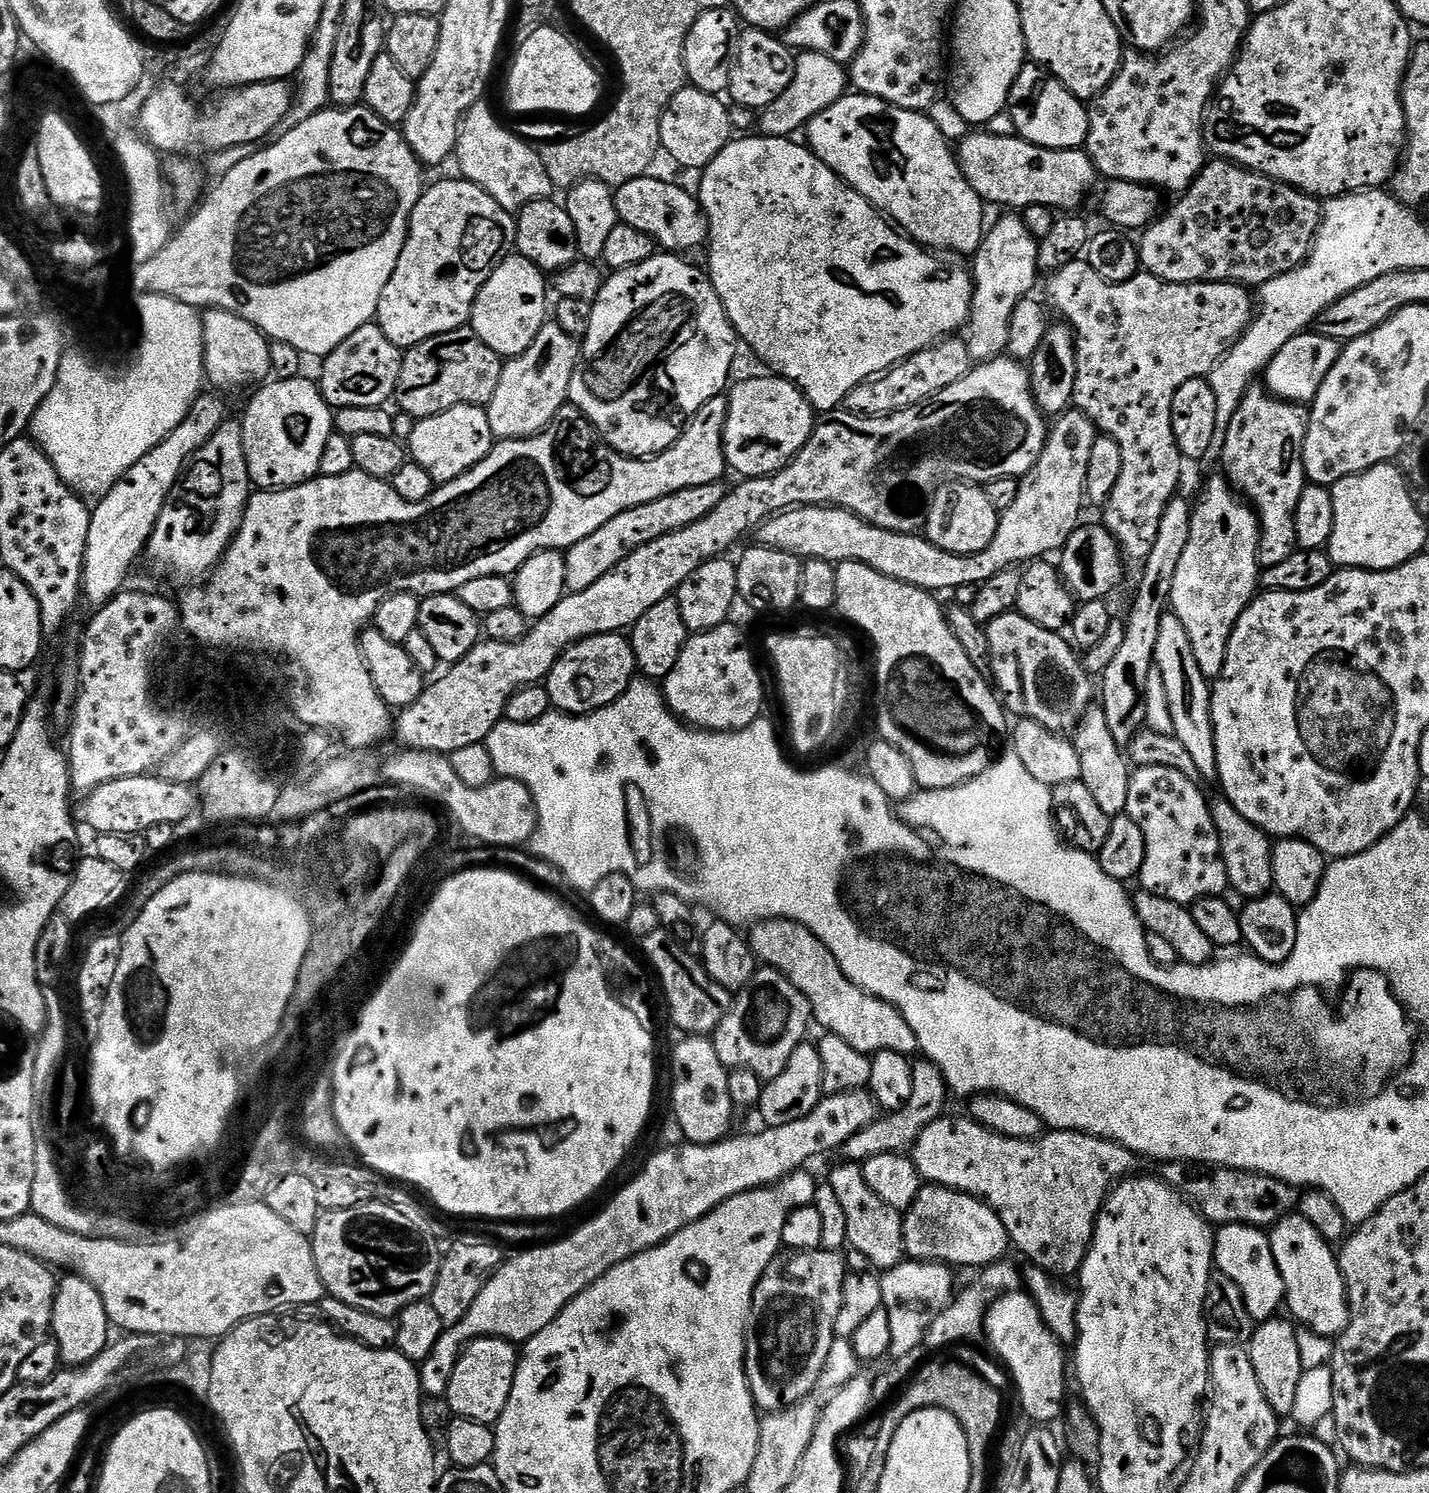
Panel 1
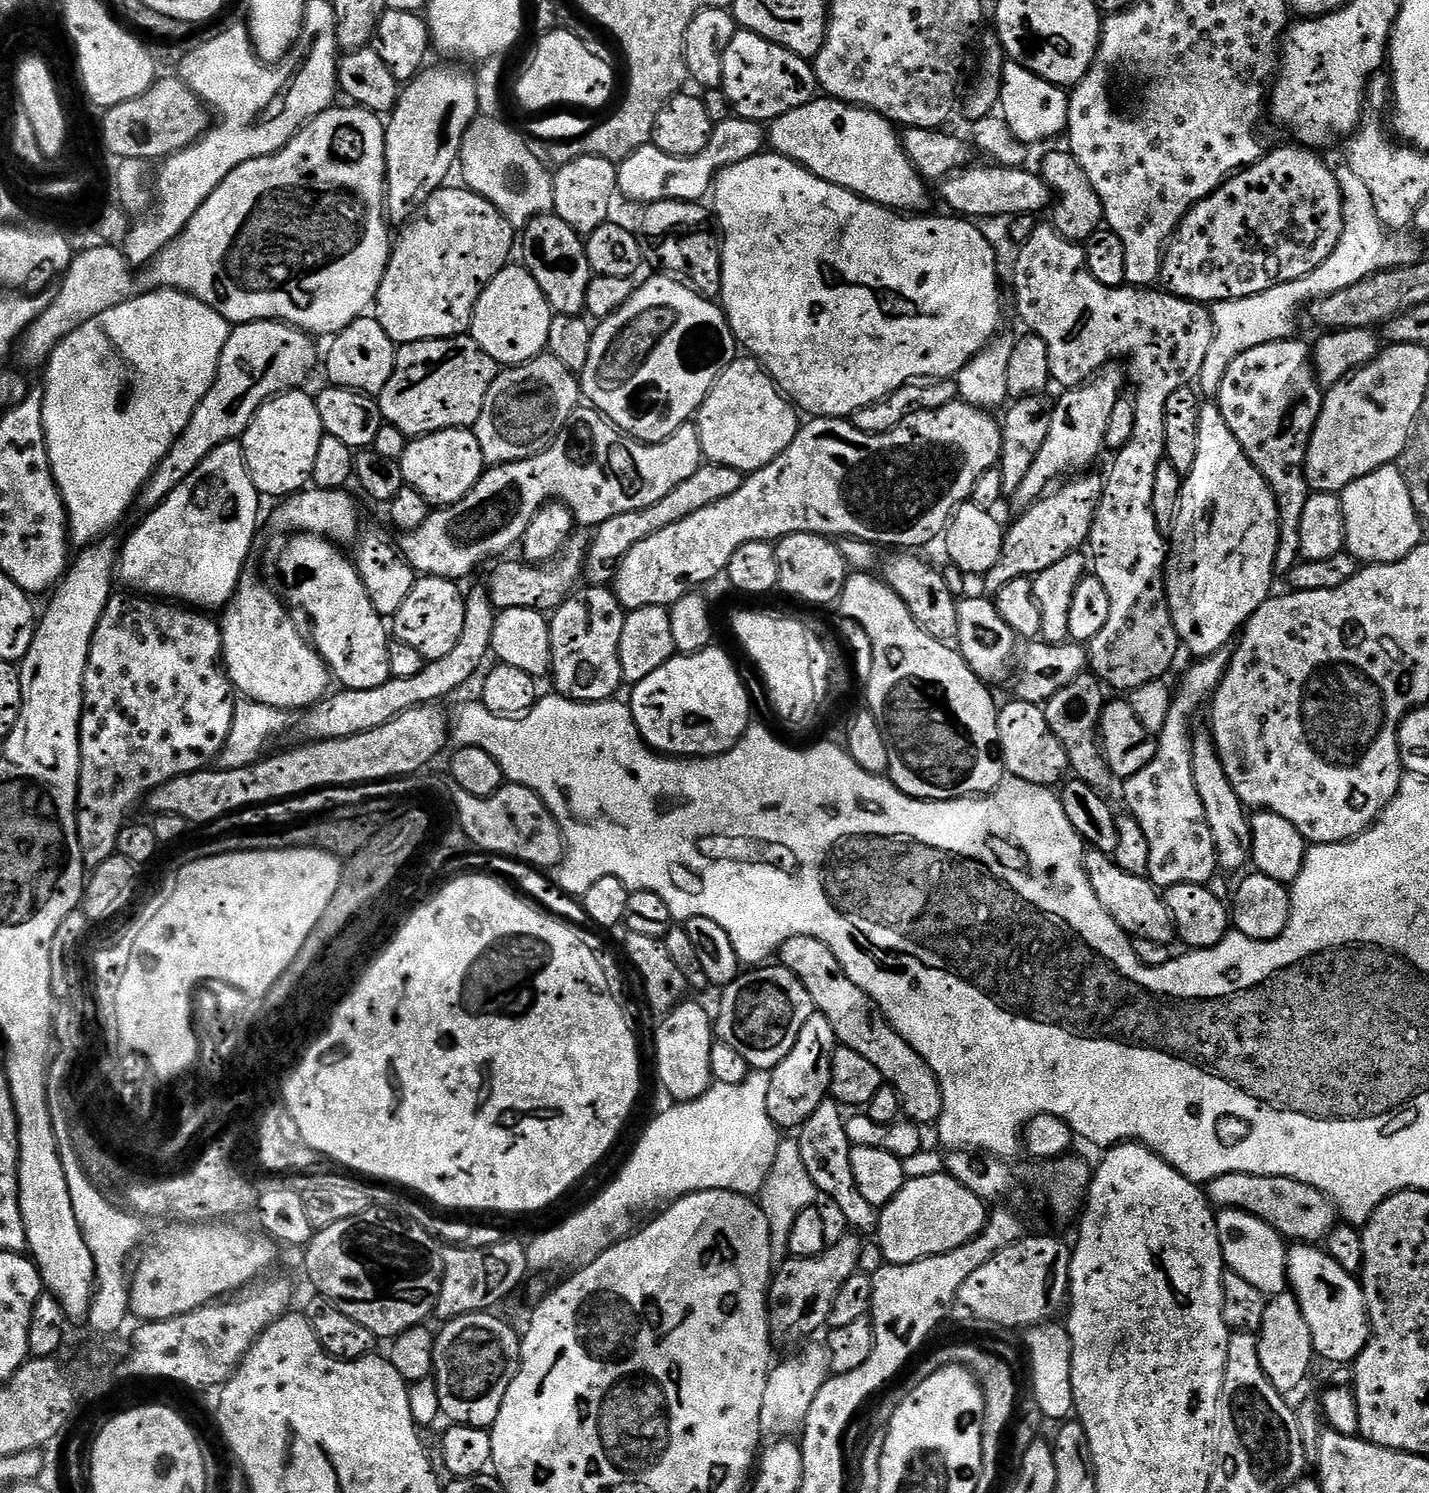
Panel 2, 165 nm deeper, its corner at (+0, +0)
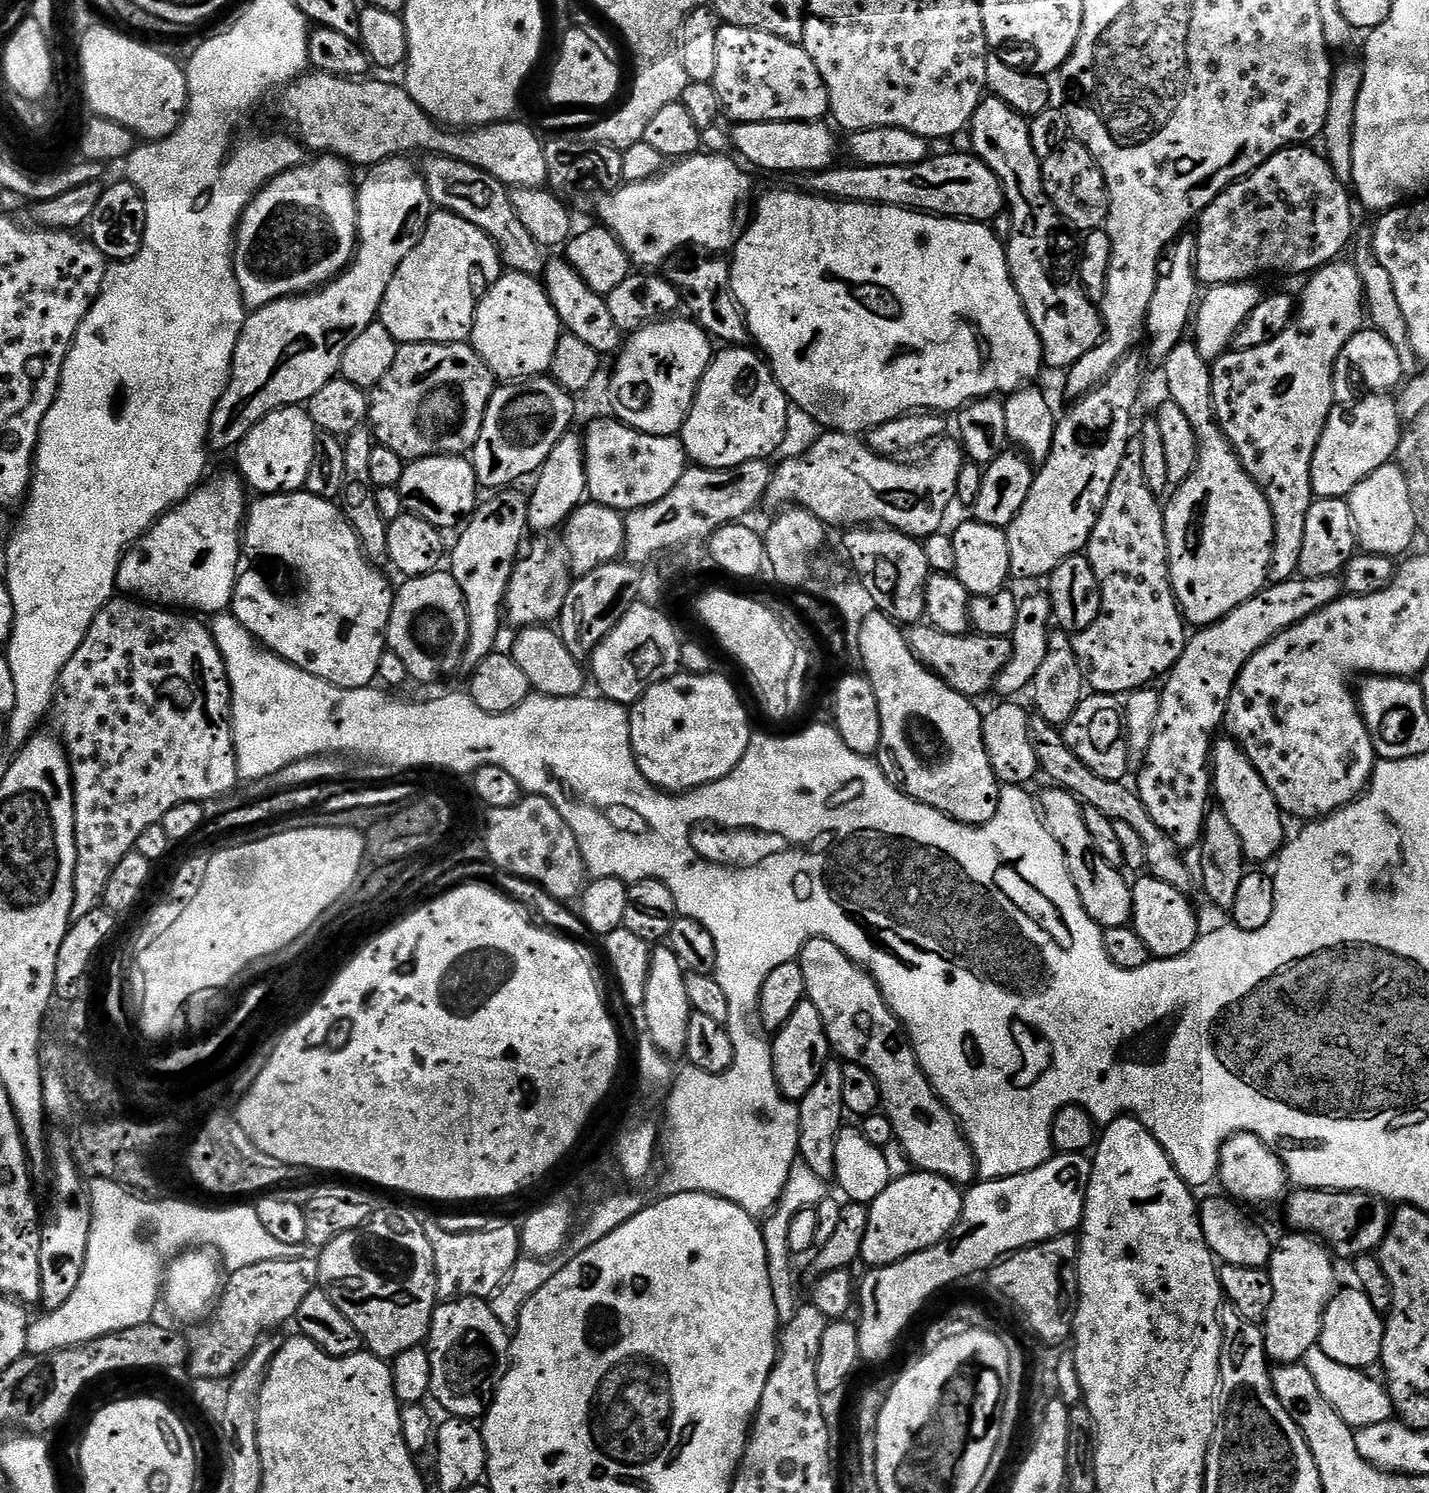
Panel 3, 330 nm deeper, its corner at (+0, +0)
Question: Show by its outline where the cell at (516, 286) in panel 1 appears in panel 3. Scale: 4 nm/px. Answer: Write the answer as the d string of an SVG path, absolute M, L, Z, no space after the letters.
M508 270L499 280L489 284L488 291L480 297L470 343L476 353L484 359L497 381L515 382L547 373L550 362L554 358L554 346L558 346L560 335L562 335L562 325L543 283L535 276Z

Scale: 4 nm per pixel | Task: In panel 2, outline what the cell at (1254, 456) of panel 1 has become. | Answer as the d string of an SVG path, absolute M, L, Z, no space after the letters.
M1293 338L1270 342L1266 346L1254 346L1254 350L1238 354L1238 358L1234 358L1230 366L1226 366L1226 374L1222 374L1222 382L1214 403L1222 410L1222 418L1226 418L1226 426L1230 426L1230 434L1238 438L1238 446L1242 446L1246 458L1250 458L1252 465L1260 471L1262 478L1276 496L1276 505L1280 511L1280 541L1276 547L1276 570L1277 573L1287 574L1300 560L1302 510L1310 495L1308 480L1304 477L1304 459L1308 453L1312 431L1318 422L1320 408L1324 405L1324 392L1320 383L1316 381L1316 373L1312 370L1309 345L1304 345L1300 338Z

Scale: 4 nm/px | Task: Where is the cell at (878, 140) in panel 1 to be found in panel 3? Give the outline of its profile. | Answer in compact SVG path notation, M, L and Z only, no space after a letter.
M807 120L736 124L730 132L730 144L733 149L740 151L741 161L749 160L764 172L821 172L837 163L836 136L826 125L824 122Z

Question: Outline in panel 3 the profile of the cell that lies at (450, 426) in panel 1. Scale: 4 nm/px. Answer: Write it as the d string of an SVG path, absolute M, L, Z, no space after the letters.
M467 455L427 456L411 461L402 474L399 492L404 512L414 514L441 530L449 530L456 523L459 525L478 507L476 475Z

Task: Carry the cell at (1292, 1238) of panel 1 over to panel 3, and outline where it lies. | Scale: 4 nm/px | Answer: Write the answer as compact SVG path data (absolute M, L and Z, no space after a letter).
M1341 1287L1328 1301L1322 1318L1318 1346L1323 1352L1330 1354L1334 1362L1363 1370L1379 1361L1385 1317L1378 1310L1374 1310L1374 1302L1370 1302L1370 1298L1366 1298L1366 1294L1359 1287L1351 1287Z

